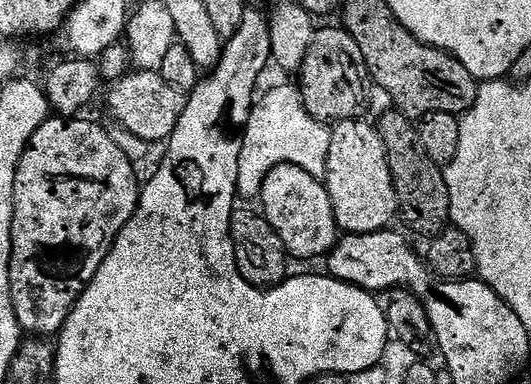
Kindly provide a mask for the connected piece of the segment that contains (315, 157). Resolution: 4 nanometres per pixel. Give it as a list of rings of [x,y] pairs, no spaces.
[[[281,84],[261,98],[254,103],[249,121],[243,129],[237,175],[238,193],[242,197],[260,197],[265,175],[280,164],[294,164],[307,170],[307,174],[324,177],[331,132],[326,125],[307,114],[300,91],[294,85],[292,88],[289,84]]]

